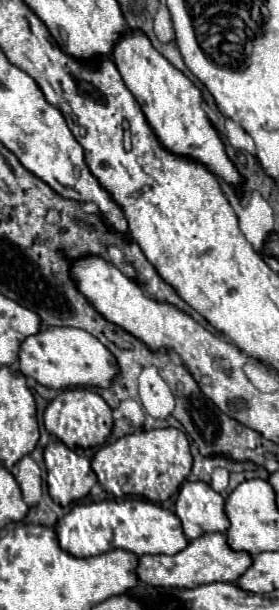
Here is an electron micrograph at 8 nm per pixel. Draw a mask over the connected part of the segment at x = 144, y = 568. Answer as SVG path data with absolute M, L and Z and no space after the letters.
M207 533L189 541L189 547L177 555L143 555L139 559L137 575L139 575L139 581L151 587L193 589L193 587L217 583L217 581L235 583L251 567L251 563L253 563L253 557L247 555L247 551L231 551L231 547L227 547L225 533Z

